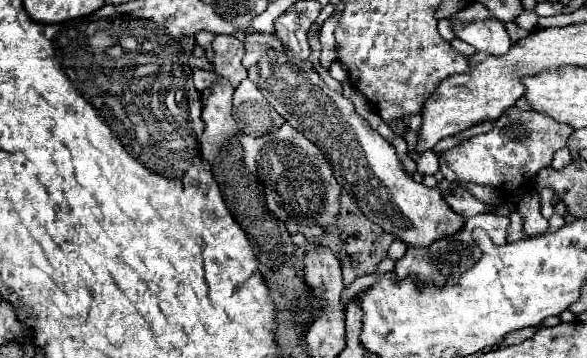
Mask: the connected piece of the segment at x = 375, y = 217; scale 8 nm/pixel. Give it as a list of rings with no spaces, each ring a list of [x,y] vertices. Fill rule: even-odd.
[[[250,32],[244,34],[242,44],[242,64],[248,70],[248,78],[286,122],[296,126],[320,148],[324,158],[330,162],[338,184],[374,224],[408,246],[418,248],[430,246],[436,238],[456,234],[462,228],[464,218],[444,202],[438,186],[428,188],[422,182],[416,182],[404,170],[394,146],[372,130],[360,114],[356,114],[350,100],[340,92],[330,90],[310,62],[298,60],[274,34]]]

